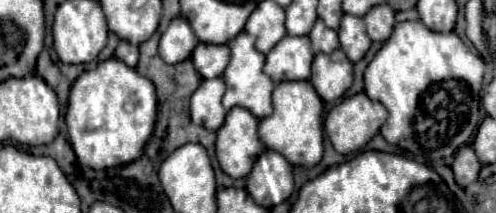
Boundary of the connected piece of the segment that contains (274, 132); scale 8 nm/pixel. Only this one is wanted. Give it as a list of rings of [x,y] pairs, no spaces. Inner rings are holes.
[[[281,82],[273,90],[273,114],[259,120],[261,142],[283,154],[291,164],[311,168],[323,156],[323,100],[309,82]]]

